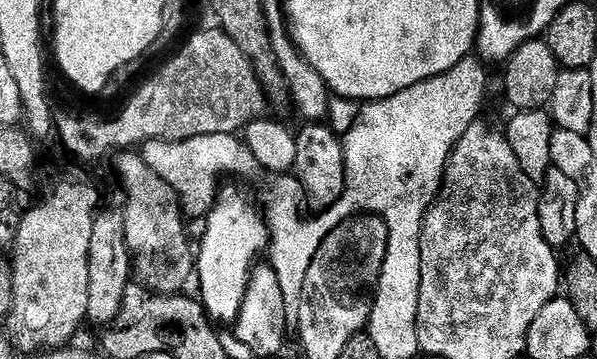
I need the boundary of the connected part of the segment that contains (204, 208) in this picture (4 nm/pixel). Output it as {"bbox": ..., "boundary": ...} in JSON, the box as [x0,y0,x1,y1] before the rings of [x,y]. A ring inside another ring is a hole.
{"bbox":[141,134,261,220],"boundary":[[[234,134],[194,136],[180,142],[146,141],[141,146],[141,153],[145,164],[149,164],[149,168],[179,195],[182,213],[199,220],[206,219],[217,201],[215,185],[219,178],[226,174],[259,174],[261,170],[246,142]]]}

